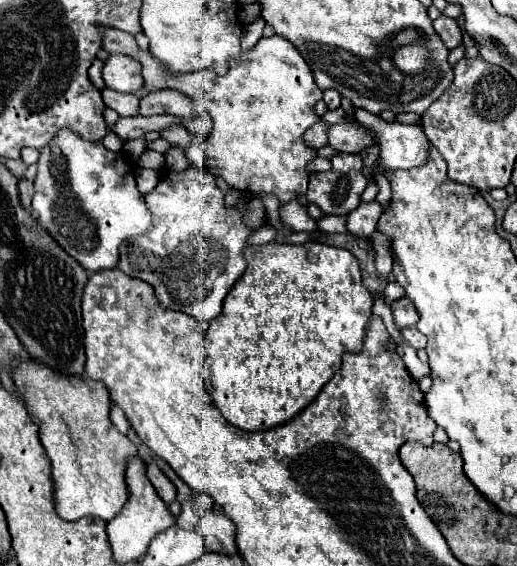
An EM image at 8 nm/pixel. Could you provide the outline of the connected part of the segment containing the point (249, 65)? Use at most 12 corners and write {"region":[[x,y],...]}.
{"region":[[131,34],[145,94],[177,88],[213,118],[207,166],[231,188],[307,192],[319,122],[303,56],[277,34],[223,76],[173,74]]}

